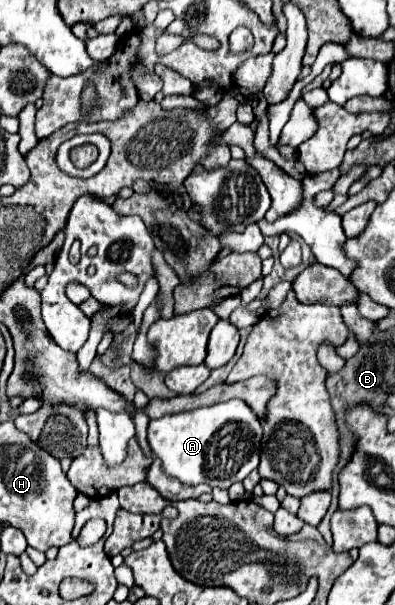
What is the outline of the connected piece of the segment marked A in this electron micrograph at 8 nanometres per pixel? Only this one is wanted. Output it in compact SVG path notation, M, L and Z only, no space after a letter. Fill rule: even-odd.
M228 400L228 402L214 404L214 406L196 408L190 412L168 414L164 418L150 420L150 424L148 424L148 442L150 442L154 456L160 458L162 470L168 476L172 476L188 486L210 484L210 486L218 486L218 488L230 488L234 482L244 480L254 468L258 468L260 438L262 438L262 426L258 422L258 416L242 400ZM222 426L224 426L224 434L216 434Z

